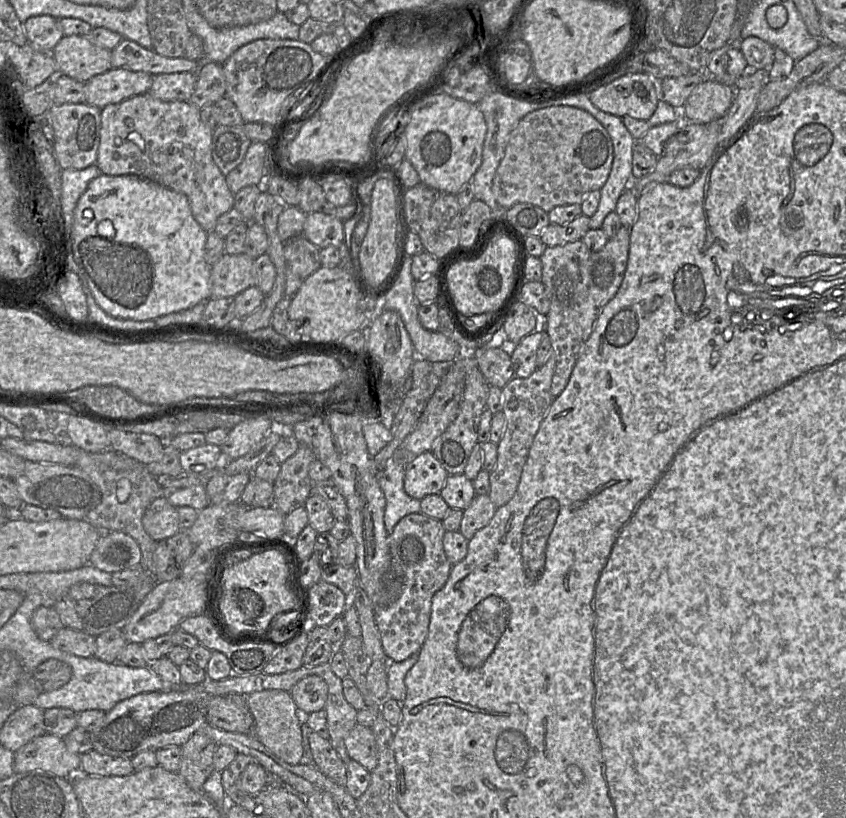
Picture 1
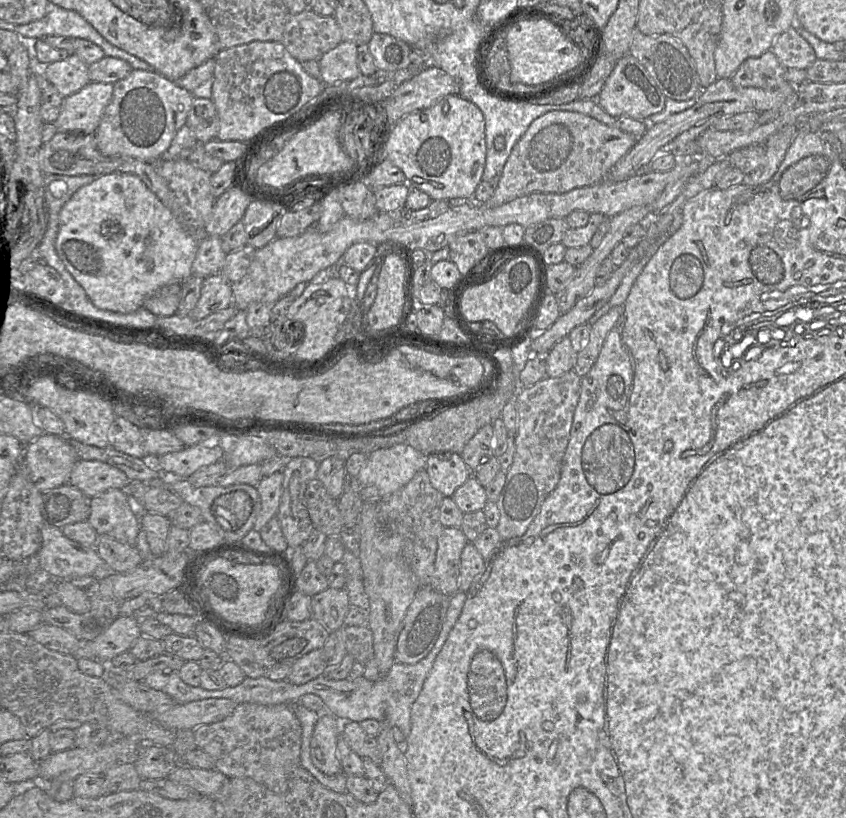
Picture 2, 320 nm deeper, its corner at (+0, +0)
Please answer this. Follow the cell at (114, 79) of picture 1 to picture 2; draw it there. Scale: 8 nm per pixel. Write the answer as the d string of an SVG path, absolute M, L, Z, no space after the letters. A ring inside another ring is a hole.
M90 82L64 98L62 110L54 122L57 132L94 134L111 101L113 90L112 83Z

